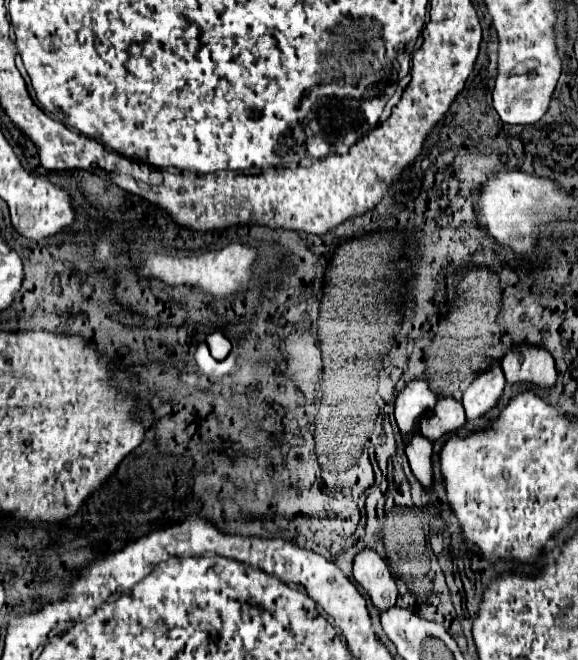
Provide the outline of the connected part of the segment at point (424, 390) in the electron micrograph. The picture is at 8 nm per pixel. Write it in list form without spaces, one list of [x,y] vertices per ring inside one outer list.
[[[423,378],[411,380],[397,394],[395,420],[397,420],[397,426],[399,426],[405,440],[419,428],[419,420],[427,412],[431,412],[435,402],[437,402],[437,396],[431,392],[429,384]]]

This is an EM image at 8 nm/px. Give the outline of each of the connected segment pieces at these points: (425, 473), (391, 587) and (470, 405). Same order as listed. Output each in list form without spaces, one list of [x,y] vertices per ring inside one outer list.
[[[415,432],[411,440],[405,444],[405,454],[409,458],[411,470],[417,476],[417,480],[429,488],[433,482],[433,470],[431,470],[431,440],[427,440],[421,432]]]
[[[365,548],[355,556],[353,576],[367,590],[377,610],[387,610],[395,606],[397,600],[395,578],[385,558],[377,554],[373,548]]]
[[[491,364],[491,368],[487,368],[487,372],[477,376],[475,384],[469,384],[469,388],[463,392],[461,402],[465,406],[467,418],[477,418],[487,414],[501,398],[503,386],[505,386],[505,376],[501,364]]]

